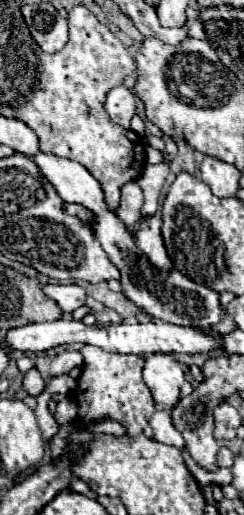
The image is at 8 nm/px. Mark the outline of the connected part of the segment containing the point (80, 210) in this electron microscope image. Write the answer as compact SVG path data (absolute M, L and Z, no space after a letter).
M65 204L65 206L67 206L65 212L71 214L71 216L77 216L83 224L87 224L87 226L93 226L95 224L95 218L93 218L91 210L87 210L83 206L77 206L77 204Z

